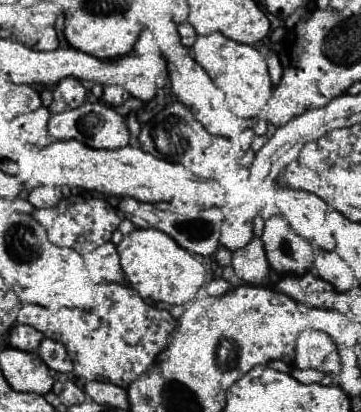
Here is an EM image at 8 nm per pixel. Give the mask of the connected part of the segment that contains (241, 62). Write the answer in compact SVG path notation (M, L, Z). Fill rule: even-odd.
M220 32L198 36L194 44L196 62L208 72L214 84L226 94L226 104L240 118L256 118L258 110L266 104L272 94L272 80L266 68L264 56L250 44L234 42Z

